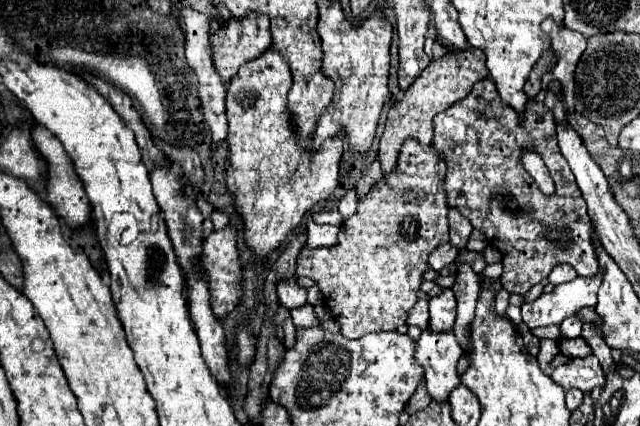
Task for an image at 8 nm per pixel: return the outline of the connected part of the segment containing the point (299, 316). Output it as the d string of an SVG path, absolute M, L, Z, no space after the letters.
M304 303L302 309L298 307L298 309L290 311L290 315L292 315L296 327L304 327L306 329L306 327L314 327L318 323L318 317L314 315L314 307L310 303Z

